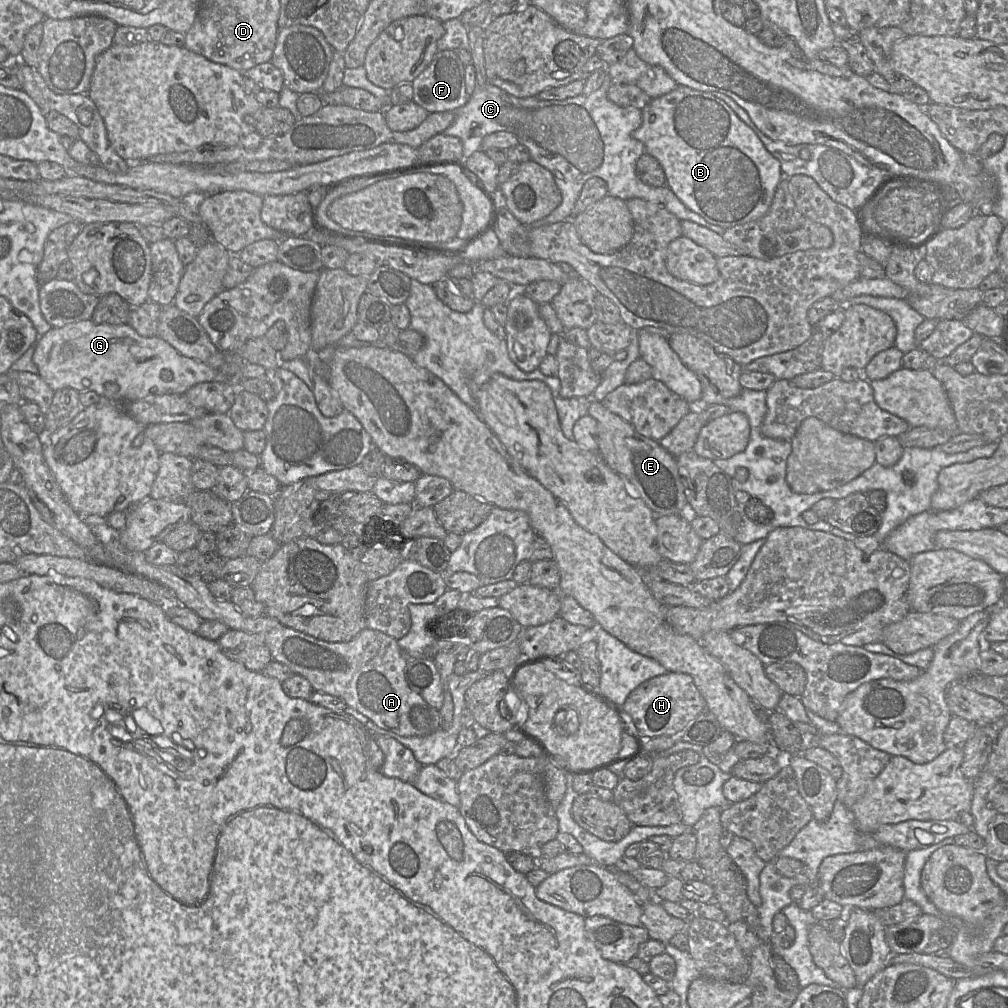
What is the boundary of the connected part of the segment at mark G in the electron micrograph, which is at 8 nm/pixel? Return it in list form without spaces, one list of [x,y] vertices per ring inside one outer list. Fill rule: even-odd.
[[[82,320],[60,328],[51,327],[36,341],[32,360],[38,368],[38,375],[54,392],[63,388],[72,388],[79,393],[94,391],[102,399],[109,399],[121,405],[148,396],[183,394],[202,382],[228,383],[228,376],[222,372],[201,361],[183,356],[162,338],[140,336],[129,324],[96,324],[92,320]]]

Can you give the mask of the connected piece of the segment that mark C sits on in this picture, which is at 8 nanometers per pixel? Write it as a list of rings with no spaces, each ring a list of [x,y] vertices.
[[[607,74],[601,86],[589,95],[580,94],[564,100],[540,100],[536,96],[515,97],[491,83],[477,84],[468,102],[453,110],[456,111],[456,118],[443,134],[462,141],[463,158],[466,159],[481,149],[486,135],[498,131],[510,132],[529,149],[531,160],[551,171],[562,196],[561,203],[544,219],[529,225],[530,228],[570,220],[585,182],[599,177],[606,181],[609,196],[623,200],[642,198],[663,204],[678,219],[692,221],[722,235],[728,228],[711,224],[687,208],[667,185],[649,186],[638,178],[636,163],[645,153],[645,145],[633,138],[632,132],[642,124],[642,110],[621,107],[610,101],[607,94],[612,85]]]

